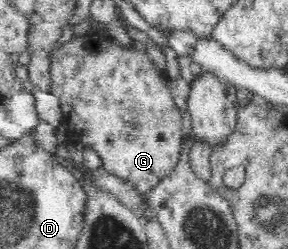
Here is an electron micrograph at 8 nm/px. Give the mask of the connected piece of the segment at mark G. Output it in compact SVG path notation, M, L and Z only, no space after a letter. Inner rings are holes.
M87 35L72 36L67 44L49 52L48 94L59 98L63 121L83 146L95 150L103 168L125 182L131 182L148 204L148 194L177 164L183 137L182 117L173 100L165 73L155 67L149 55L135 49L123 50L116 43L105 44L105 38L93 48L87 46Z

